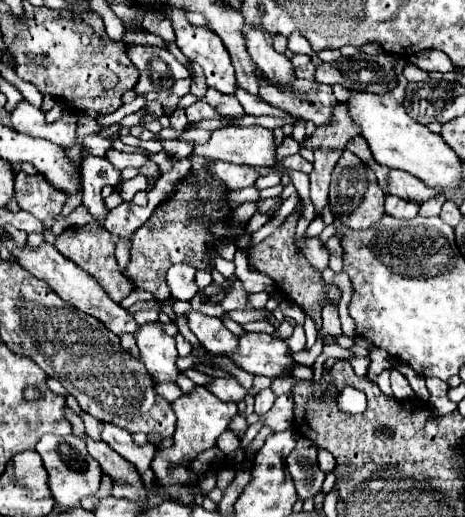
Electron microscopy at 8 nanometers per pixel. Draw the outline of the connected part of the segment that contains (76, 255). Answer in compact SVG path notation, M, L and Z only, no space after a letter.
M91 220L89 224L85 226L71 226L67 228L67 232L63 232L57 242L55 242L55 248L69 260L73 260L77 266L81 266L85 272L89 272L109 294L109 298L113 302L121 302L125 296L131 294L133 290L133 284L119 272L119 264L115 260L115 244L119 242L117 236L111 236L103 230L103 226L95 220Z

